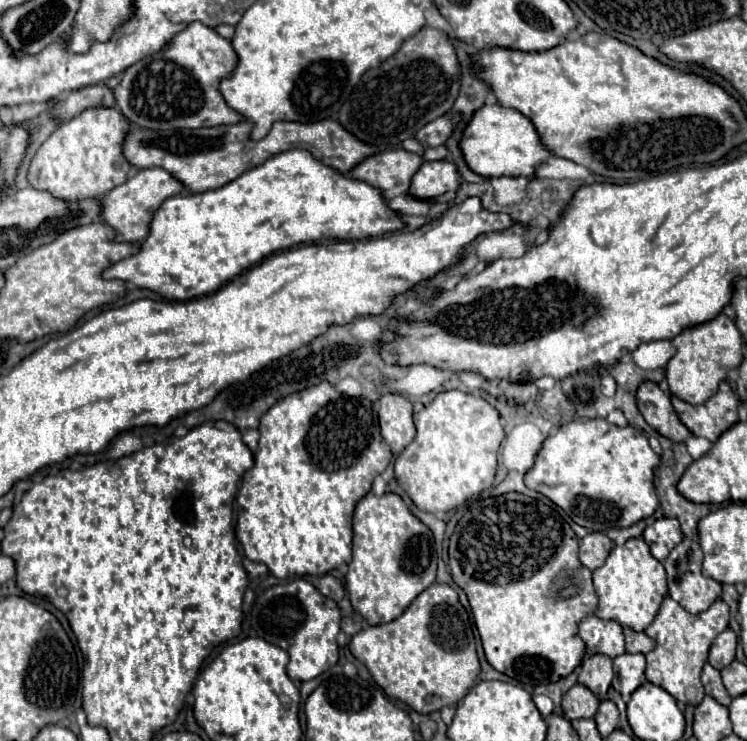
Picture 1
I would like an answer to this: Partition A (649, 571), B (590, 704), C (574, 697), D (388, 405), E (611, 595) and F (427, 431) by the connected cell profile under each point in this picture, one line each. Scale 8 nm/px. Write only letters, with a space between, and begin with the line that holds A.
A E
B C
D
F

